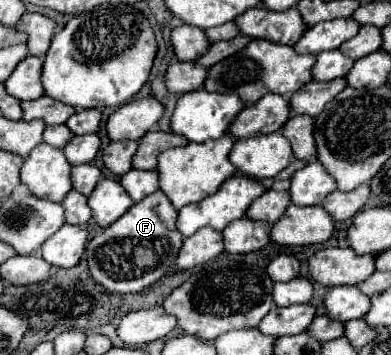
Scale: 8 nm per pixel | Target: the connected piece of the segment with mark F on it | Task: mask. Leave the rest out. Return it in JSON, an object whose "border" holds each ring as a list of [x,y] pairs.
{"border":[[[162,190],[134,204],[124,216],[120,216],[114,224],[104,228],[88,242],[86,256],[92,278],[110,292],[120,294],[140,292],[146,286],[156,284],[176,268],[176,256],[184,240],[176,228],[176,218],[178,210]]]}

